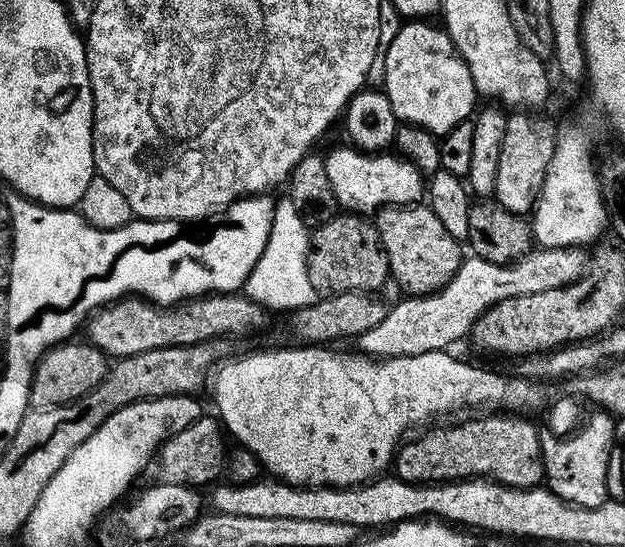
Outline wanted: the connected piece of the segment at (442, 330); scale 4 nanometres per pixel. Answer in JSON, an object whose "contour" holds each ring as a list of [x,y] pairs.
{"contour":[[[536,247],[528,256],[514,260],[511,264],[494,264],[482,260],[477,255],[464,259],[459,265],[457,274],[449,278],[447,285],[439,292],[430,292],[428,296],[407,296],[400,304],[391,304],[387,309],[381,326],[373,326],[365,334],[357,338],[358,351],[372,358],[386,358],[388,356],[412,356],[426,352],[441,352],[450,349],[459,339],[470,337],[471,328],[485,310],[489,310],[497,302],[505,298],[517,298],[525,294],[541,294],[541,290],[557,290],[570,284],[576,284],[587,270],[589,256],[582,247],[574,248],[540,248]]]}

